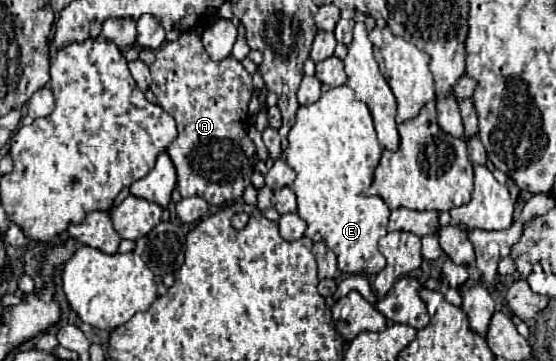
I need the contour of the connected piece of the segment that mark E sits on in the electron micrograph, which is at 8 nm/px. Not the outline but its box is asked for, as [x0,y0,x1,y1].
[285,86,389,276]

